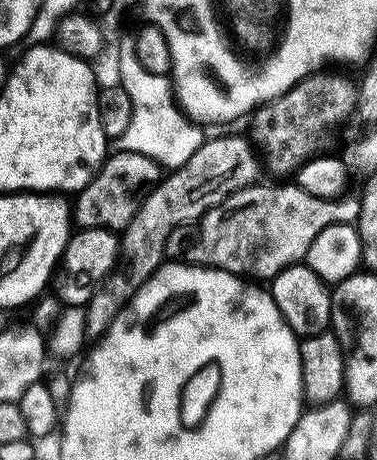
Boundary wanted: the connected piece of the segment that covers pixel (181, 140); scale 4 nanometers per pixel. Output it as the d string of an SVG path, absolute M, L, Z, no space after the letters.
M132 34L123 35L117 43L118 84L129 94L133 115L125 133L114 140L116 150L141 153L162 168L174 170L181 167L202 145L205 135L176 105L170 80L159 74L149 73L136 59L136 41Z

